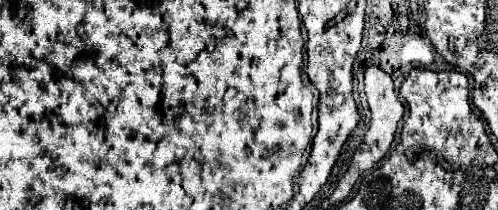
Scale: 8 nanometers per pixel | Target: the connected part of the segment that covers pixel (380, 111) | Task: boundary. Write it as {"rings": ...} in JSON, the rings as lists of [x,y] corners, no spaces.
{"rings":[[[371,66],[365,70],[365,94],[367,94],[367,102],[369,102],[369,108],[371,108],[371,126],[369,130],[365,132],[365,140],[363,144],[359,146],[359,150],[355,152],[353,160],[351,160],[351,166],[349,166],[349,176],[351,176],[351,182],[349,182],[349,190],[353,188],[351,184],[369,168],[373,168],[391,148],[393,144],[393,136],[395,136],[395,130],[397,130],[397,124],[399,120],[403,118],[403,104],[399,102],[395,90],[393,90],[393,80],[387,72],[383,72],[381,68],[377,66]]]}

